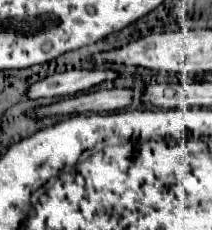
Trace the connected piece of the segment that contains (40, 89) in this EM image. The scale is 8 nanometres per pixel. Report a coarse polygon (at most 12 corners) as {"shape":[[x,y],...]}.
{"shape":[[66,70],[46,76],[26,92],[28,100],[74,96],[104,80],[112,70]]}

